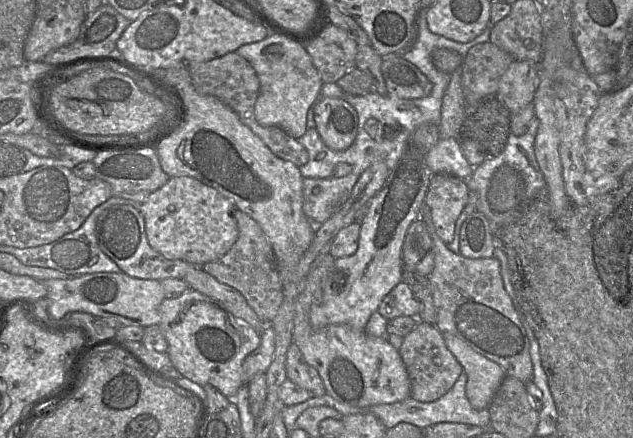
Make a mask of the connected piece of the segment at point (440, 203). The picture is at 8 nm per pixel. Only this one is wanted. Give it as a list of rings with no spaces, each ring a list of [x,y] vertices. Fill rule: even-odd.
[[[433,174],[431,177],[425,204],[430,209],[436,233],[445,245],[453,240],[456,221],[468,196],[465,180],[446,174]]]

